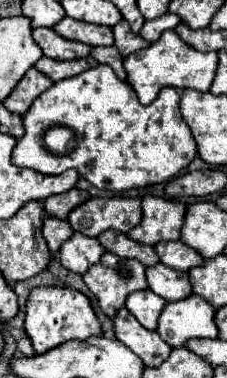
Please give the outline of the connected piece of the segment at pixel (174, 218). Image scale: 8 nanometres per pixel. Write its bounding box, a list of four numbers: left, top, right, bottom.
[127,197,185,245]

